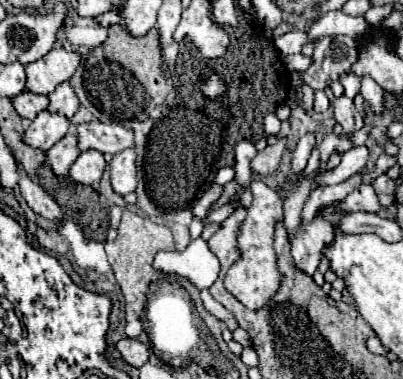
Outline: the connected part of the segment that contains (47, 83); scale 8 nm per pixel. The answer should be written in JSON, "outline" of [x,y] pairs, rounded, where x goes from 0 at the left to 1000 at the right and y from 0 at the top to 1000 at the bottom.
{"outline":[[[129,127],[109,153],[65,174],[65,232],[89,248],[129,248],[129,237],[174,211],[199,174],[199,142],[164,127]]]}

